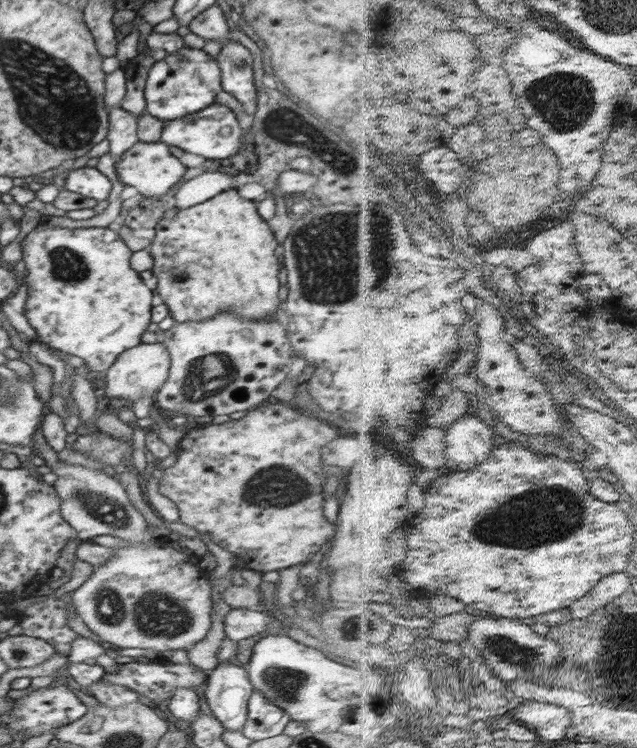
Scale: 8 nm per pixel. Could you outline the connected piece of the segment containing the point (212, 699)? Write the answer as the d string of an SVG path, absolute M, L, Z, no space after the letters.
M220 664L207 672L205 698L225 730L240 731L247 719L247 704L254 691L245 666Z

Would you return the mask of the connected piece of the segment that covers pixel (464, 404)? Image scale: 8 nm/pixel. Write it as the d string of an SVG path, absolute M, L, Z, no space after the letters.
M452 385L451 394L443 399L441 409L434 416L428 417L429 427L444 428L449 432L466 416L468 408L470 400L466 398L466 392Z

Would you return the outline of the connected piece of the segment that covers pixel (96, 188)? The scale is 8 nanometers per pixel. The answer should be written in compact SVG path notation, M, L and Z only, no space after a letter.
M85 166L71 170L67 174L65 189L82 194L86 198L94 198L99 202L108 198L112 190L112 182L96 167Z

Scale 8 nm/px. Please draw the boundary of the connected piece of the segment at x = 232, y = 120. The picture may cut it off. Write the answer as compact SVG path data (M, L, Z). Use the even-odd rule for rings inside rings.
M215 102L204 110L193 112L181 119L164 121L161 141L168 146L182 148L190 154L198 154L210 160L216 160L216 158L220 160L220 158L236 154L246 142L244 138L246 132L240 127L236 117L230 108Z

